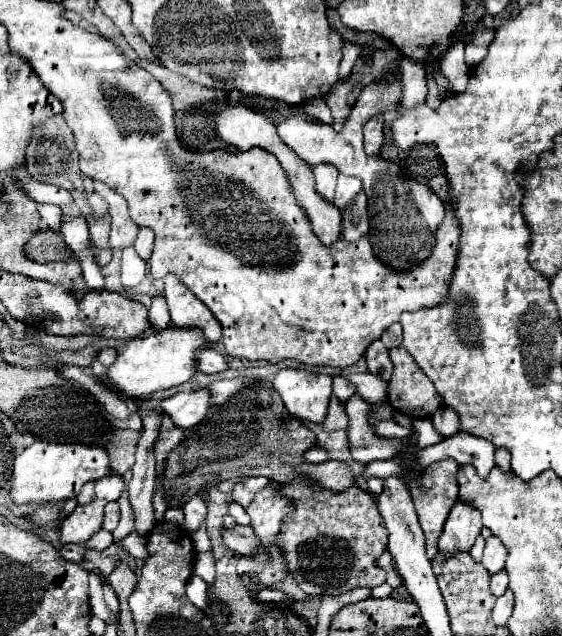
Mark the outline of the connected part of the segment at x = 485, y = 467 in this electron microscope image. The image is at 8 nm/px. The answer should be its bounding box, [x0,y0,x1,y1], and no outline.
[417,432,495,476]

